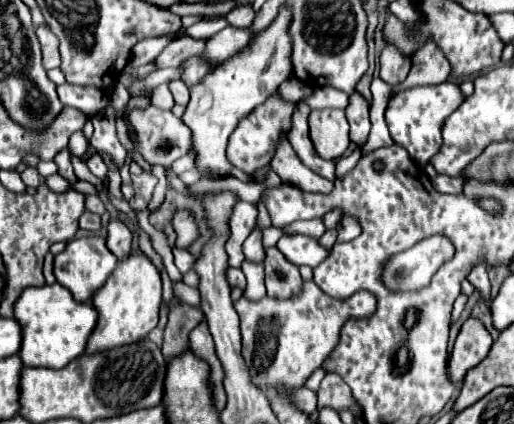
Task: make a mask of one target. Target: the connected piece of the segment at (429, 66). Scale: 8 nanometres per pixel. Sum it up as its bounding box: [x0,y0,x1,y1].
[390,44,450,96]

